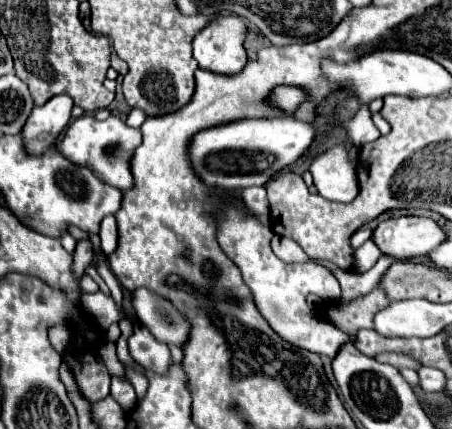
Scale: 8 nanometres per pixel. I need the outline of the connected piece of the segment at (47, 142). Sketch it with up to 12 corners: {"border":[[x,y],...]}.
{"border":[[51,97],[35,107],[21,137],[29,155],[55,145],[73,101]]}

